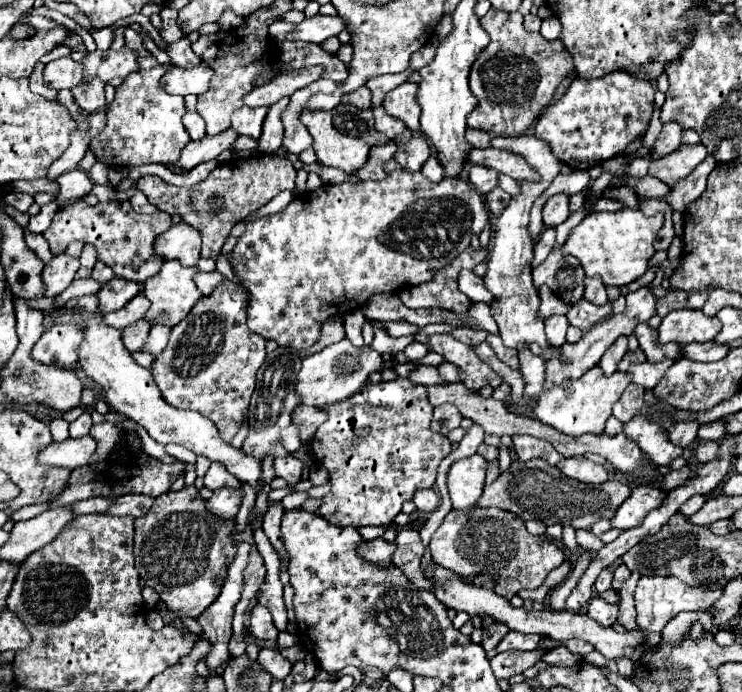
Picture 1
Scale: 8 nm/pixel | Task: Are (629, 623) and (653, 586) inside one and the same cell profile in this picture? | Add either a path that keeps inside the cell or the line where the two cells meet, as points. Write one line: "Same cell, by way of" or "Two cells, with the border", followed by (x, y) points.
Two cells, with the border (640, 576), (639, 582), (637, 583), (634, 592), (634, 602), (636, 607), (636, 622), (641, 630)

